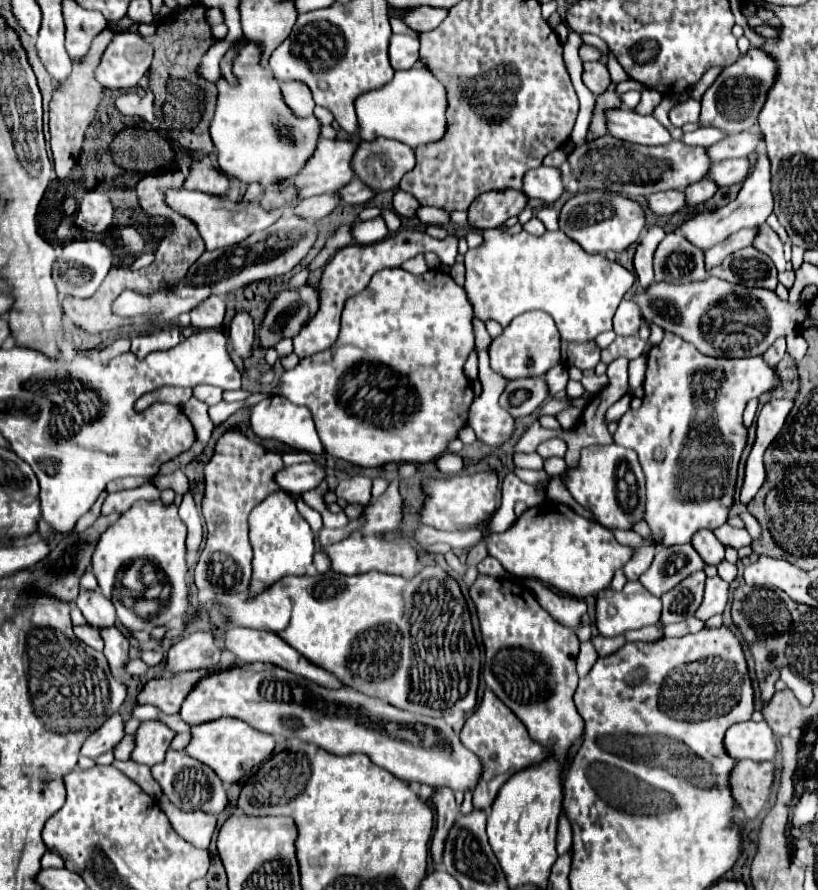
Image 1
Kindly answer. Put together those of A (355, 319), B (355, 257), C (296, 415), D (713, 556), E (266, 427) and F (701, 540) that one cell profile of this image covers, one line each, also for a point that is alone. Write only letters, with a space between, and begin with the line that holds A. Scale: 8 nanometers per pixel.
A
B
C E
D F

